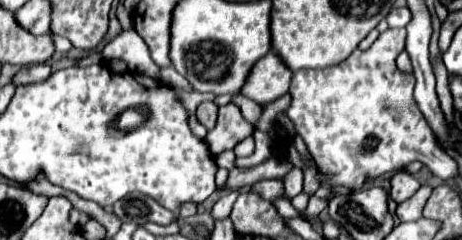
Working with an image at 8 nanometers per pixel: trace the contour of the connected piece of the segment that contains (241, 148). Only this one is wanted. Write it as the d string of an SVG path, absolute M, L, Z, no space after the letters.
M251 135L238 143L233 151L237 157L246 157L252 154L254 149L255 142L253 136Z

